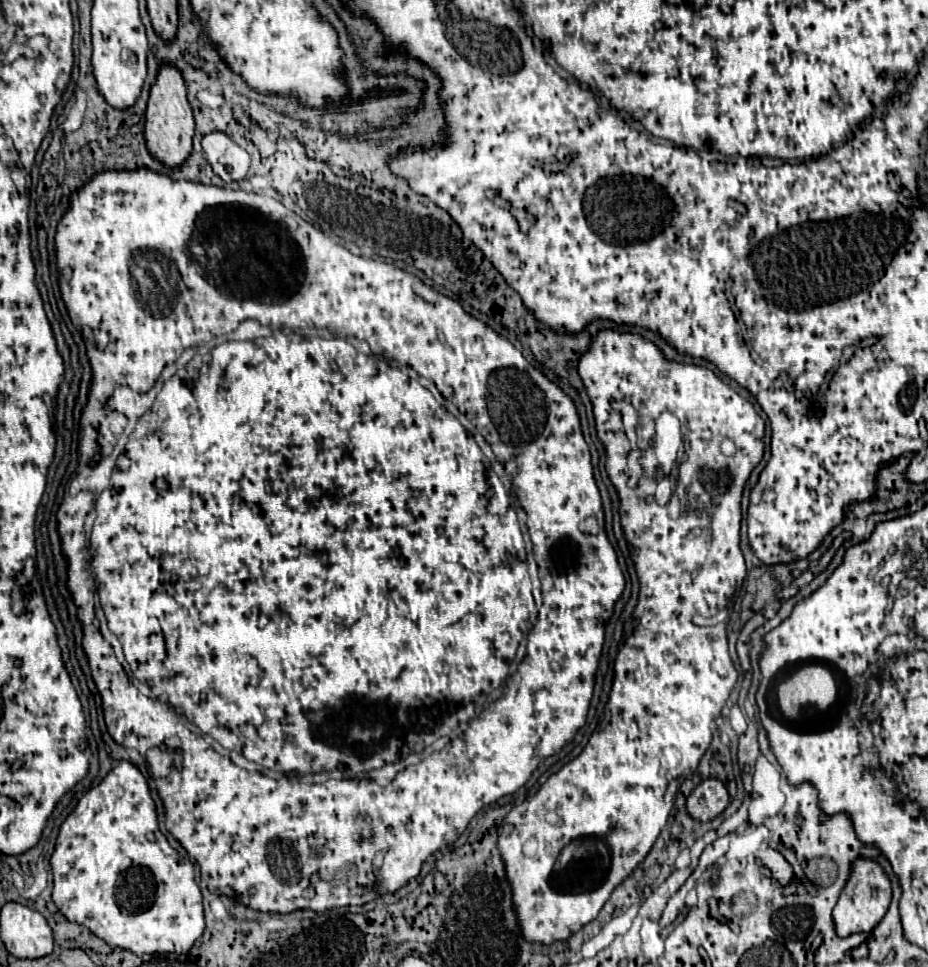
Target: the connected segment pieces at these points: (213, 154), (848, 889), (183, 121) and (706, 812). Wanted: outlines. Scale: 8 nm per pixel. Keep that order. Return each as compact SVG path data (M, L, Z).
M208 133L202 139L204 157L212 171L224 181L242 181L250 167L250 155L224 133Z
M858 859L852 867L852 875L832 911L832 919L834 919L834 929L838 937L848 937L854 933L870 933L886 915L888 905L890 905L890 897L892 897L892 889L890 889L890 881L886 877L886 873L882 871L882 867L874 861L868 859Z
M162 67L156 83L150 91L150 101L146 109L146 147L154 159L164 163L166 167L180 167L186 163L192 153L192 137L194 137L194 117L186 99L186 83L174 67Z
M706 779L686 799L688 815L696 821L712 821L730 803L730 795L722 781Z

